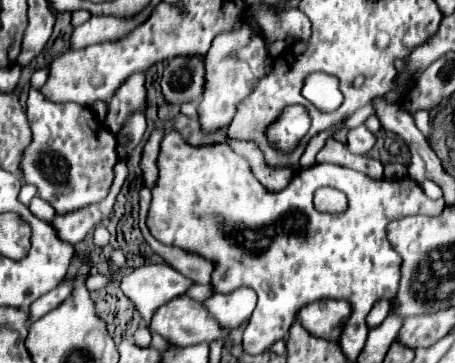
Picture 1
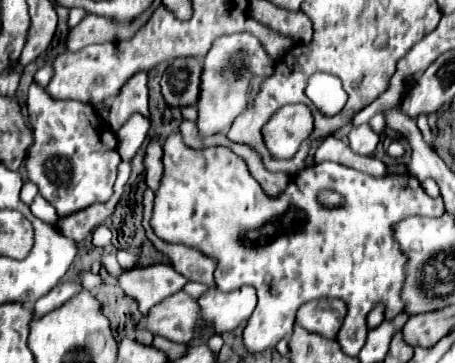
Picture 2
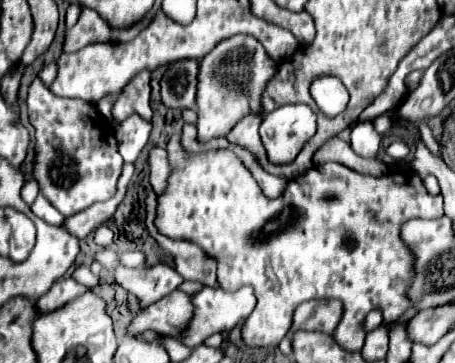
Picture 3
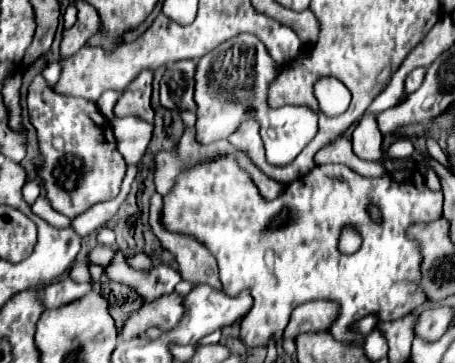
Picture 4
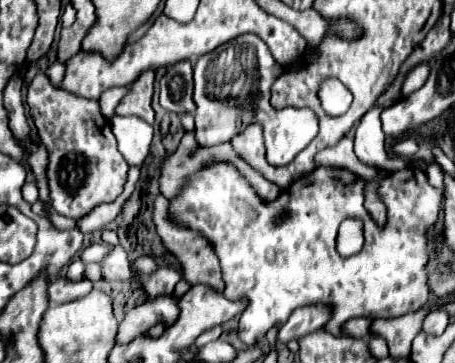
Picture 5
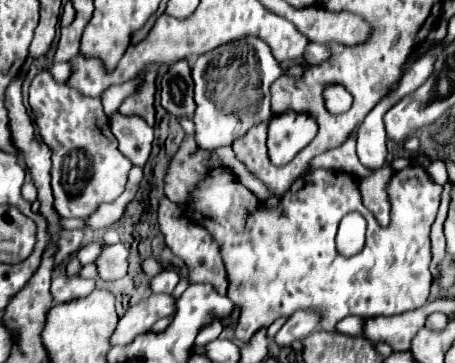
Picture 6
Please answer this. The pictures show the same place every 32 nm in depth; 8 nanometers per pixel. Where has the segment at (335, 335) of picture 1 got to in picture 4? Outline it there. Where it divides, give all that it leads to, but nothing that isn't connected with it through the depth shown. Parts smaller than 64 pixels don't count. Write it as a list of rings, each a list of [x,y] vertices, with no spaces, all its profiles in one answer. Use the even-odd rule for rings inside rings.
[[[328,300],[306,302],[292,312],[284,338],[294,338],[306,330],[326,330],[328,332],[332,324],[336,322],[338,312],[340,312],[338,302],[328,302]]]

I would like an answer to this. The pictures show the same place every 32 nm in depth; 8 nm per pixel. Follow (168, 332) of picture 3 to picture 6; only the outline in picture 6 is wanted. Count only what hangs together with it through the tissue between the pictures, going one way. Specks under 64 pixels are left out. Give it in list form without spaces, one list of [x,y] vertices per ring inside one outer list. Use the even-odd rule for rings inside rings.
[[[170,294],[148,296],[146,300],[132,306],[118,322],[116,332],[112,334],[112,346],[128,344],[138,334],[144,334],[152,328],[152,324],[160,318],[168,318],[176,314],[176,300]]]

